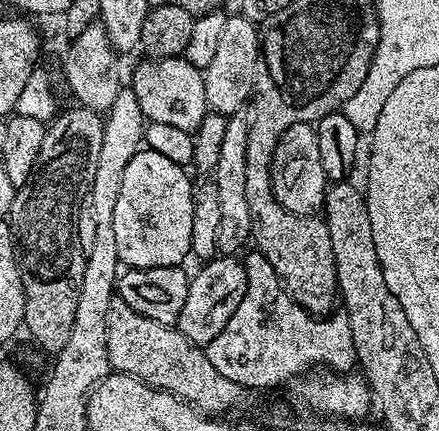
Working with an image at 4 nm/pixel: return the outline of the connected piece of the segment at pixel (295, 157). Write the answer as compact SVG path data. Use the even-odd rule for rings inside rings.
M296 124L287 129L275 146L270 164L273 196L287 210L300 216L320 213L325 206L327 181L323 162L319 159L319 138L313 124Z

